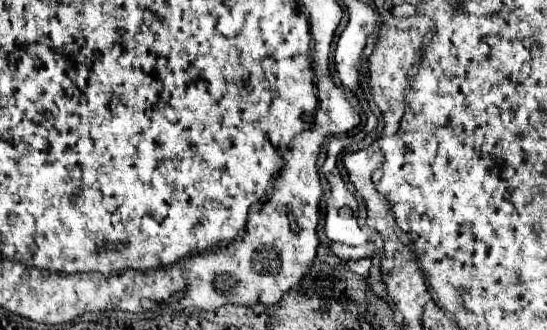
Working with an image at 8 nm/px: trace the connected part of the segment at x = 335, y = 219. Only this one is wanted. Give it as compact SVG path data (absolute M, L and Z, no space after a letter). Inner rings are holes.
M333 138L329 142L331 156L323 164L325 178L331 186L331 198L327 202L327 216L325 216L325 234L331 242L343 242L349 246L363 246L371 240L371 234L365 232L359 224L357 216L357 200L355 196L345 188L345 182L339 176L337 170L337 156L343 152L345 146L349 146L351 140Z

